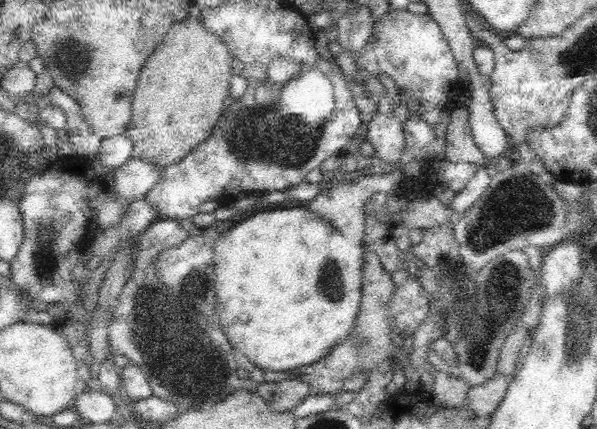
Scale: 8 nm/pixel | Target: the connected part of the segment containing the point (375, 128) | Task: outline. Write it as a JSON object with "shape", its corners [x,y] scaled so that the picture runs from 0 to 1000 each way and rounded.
{"shape":[[[660,261],[633,263],[615,287],[615,329],[628,347],[630,364],[652,382],[662,382],[680,352],[675,287]]]}

